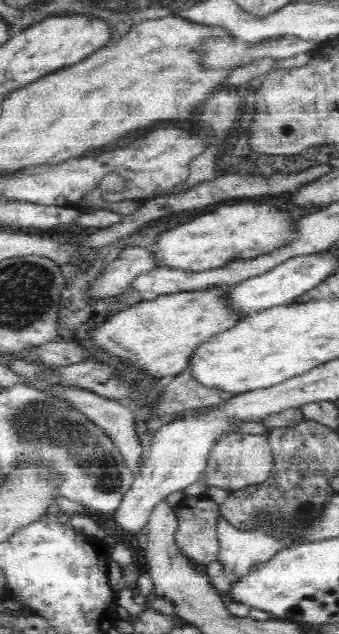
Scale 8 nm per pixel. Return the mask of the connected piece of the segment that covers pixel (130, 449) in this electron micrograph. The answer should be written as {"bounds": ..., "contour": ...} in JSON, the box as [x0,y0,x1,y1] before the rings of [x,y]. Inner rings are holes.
{"bounds":[45,387,143,470],"contour":[[[45,387],[51,392],[59,393],[69,399],[81,412],[106,429],[115,444],[122,449],[127,466],[132,470],[139,469],[143,461],[143,452],[139,439],[135,434],[134,417],[129,408],[115,400],[103,399],[95,393],[81,391],[80,389],[64,389],[64,387]]]}

